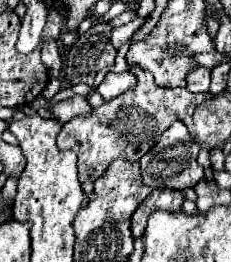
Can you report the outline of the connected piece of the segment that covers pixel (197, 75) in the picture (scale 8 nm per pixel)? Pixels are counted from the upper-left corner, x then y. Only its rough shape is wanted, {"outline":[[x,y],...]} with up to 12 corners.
{"outline":[[192,70],[186,88],[194,94],[208,92],[210,70]]}

